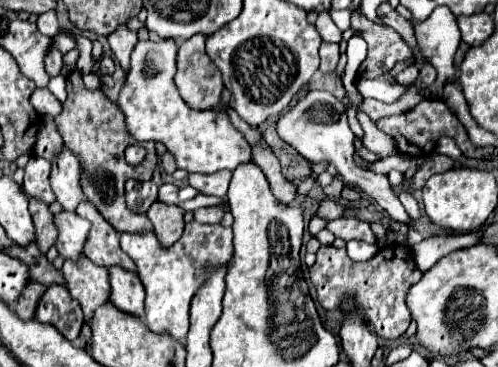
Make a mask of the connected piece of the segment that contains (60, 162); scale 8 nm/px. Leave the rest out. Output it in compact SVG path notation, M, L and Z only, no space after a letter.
M63 150L53 160L51 186L53 186L57 202L63 206L63 210L75 212L75 208L85 200L85 194L81 190L79 160L69 150Z

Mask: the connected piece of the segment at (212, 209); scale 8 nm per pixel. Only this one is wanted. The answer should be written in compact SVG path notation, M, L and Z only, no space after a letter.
M207 206L207 208L197 208L193 214L195 214L195 220L201 224L219 224L225 210L219 206Z

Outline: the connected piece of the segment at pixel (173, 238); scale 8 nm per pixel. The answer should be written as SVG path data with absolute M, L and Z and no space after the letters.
M161 202L151 204L151 208L147 210L147 218L153 222L155 226L155 236L159 238L161 246L173 246L181 234L183 234L183 210L177 206L167 206Z

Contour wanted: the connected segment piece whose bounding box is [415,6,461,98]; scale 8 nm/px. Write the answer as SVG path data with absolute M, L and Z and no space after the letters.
M441 6L433 10L427 22L415 22L415 32L419 38L419 50L437 70L437 80L431 84L431 88L427 88L427 94L441 98L445 80L455 76L453 58L461 42L457 20L447 6Z

